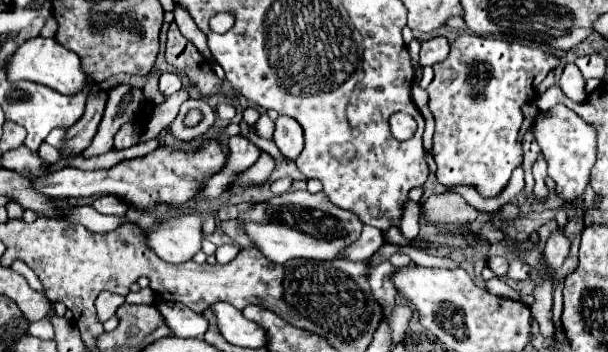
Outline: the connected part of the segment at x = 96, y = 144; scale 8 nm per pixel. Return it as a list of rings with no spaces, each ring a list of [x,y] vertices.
[[[128,83],[114,85],[110,89],[106,111],[104,111],[102,123],[98,127],[98,133],[92,139],[90,147],[82,153],[82,157],[88,159],[88,157],[96,157],[96,155],[108,153],[112,149],[112,139],[118,133],[118,129],[124,123],[132,121],[136,117],[136,113],[144,107],[144,103],[146,103],[146,99],[142,95],[142,89],[132,87]]]

